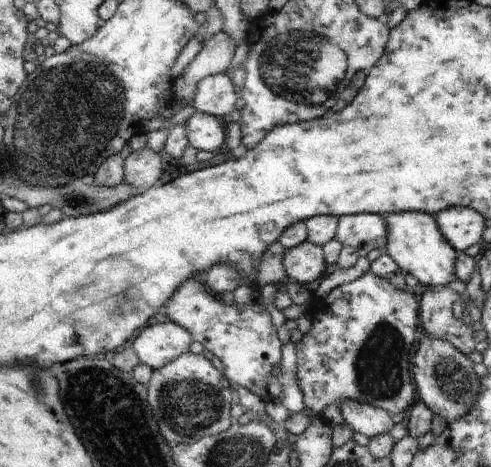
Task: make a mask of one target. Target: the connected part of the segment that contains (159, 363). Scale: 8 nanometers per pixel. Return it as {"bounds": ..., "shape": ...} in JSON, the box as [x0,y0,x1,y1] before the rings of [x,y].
{"bounds":[132,320,191,370],"shape":[[[170,320],[142,329],[132,346],[141,363],[157,370],[189,352],[191,339],[191,332]]]}

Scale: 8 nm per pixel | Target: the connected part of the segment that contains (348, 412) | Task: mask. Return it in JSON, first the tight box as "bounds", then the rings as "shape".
{"bounds":[339,400,394,438],"shape":[[[345,400],[339,404],[339,410],[351,431],[365,438],[388,433],[394,425],[388,412],[369,406],[365,401]]]}

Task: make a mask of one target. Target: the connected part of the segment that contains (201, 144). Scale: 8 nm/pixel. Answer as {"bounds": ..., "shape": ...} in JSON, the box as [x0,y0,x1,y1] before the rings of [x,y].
{"bounds":[186,111,225,152],"shape":[[[195,111],[187,119],[186,125],[187,138],[192,148],[216,152],[224,149],[225,127],[214,116]]]}

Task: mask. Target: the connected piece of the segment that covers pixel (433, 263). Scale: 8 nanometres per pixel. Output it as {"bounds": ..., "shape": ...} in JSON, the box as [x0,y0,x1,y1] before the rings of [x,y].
{"bounds":[381,211,458,288],"shape":[[[405,211],[383,214],[381,218],[385,220],[385,248],[383,252],[395,262],[401,272],[408,272],[417,282],[427,288],[456,282],[453,276],[453,262],[457,258],[458,251],[451,248],[443,238],[432,215]]]}

